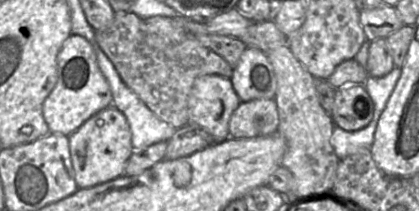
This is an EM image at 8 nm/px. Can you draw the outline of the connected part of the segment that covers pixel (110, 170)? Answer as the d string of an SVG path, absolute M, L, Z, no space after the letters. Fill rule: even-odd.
M114 105L99 111L68 136L74 179L78 188L103 184L124 175L132 154L131 130L124 114Z

